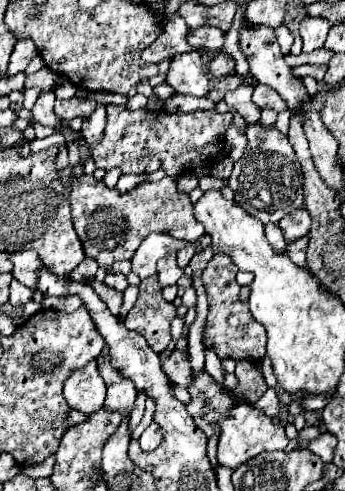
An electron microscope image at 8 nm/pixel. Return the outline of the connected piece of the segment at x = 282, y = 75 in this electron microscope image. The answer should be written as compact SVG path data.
M244 23L242 31L240 31L240 49L250 63L250 73L254 77L258 77L260 83L276 89L280 93L280 97L288 103L288 109L298 111L302 107L302 103L308 103L312 99L310 93L306 91L306 87L302 85L302 81L292 73L292 67L286 65L280 45L276 41L276 35L270 27L250 27Z

